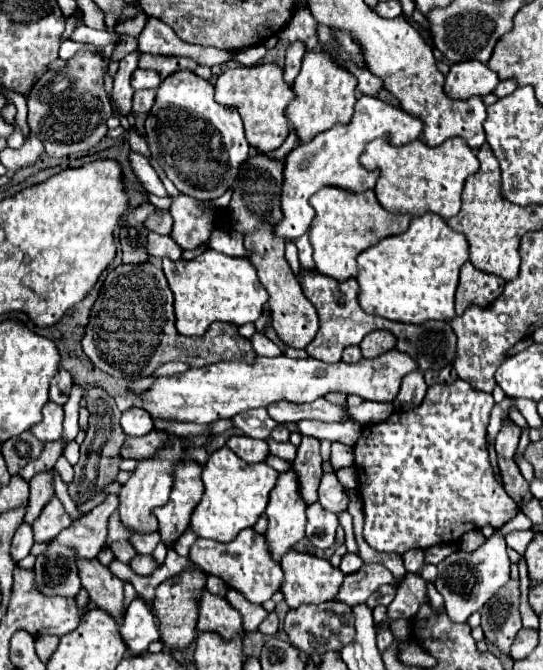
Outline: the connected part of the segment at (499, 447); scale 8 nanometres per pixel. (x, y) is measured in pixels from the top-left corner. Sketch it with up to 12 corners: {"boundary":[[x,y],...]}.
{"boundary":[[502,427],[496,437],[496,453],[512,459],[522,429]]}

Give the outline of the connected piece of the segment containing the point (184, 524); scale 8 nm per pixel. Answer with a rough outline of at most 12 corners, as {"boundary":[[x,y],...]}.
{"boundary":[[202,465],[174,467],[170,501],[154,509],[164,543],[176,541],[204,493]]}

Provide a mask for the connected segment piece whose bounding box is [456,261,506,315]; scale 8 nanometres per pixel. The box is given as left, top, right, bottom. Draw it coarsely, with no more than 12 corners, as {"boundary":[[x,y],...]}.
{"boundary":[[470,261],[460,269],[456,313],[472,303],[488,305],[502,293],[502,277]]}

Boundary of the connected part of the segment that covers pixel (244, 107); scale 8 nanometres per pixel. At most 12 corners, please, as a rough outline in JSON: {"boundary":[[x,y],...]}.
{"boundary":[[276,63],[228,69],[216,101],[264,153],[288,137],[294,91]]}

